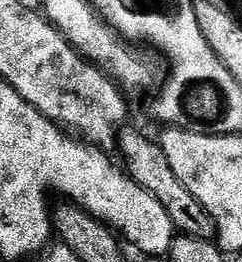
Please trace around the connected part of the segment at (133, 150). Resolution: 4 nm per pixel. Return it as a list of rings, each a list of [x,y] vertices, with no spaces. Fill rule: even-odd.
[[[127,124],[120,129],[117,135],[117,150],[123,153],[121,162],[127,175],[141,188],[145,188],[145,192],[149,192],[153,200],[159,201],[161,208],[165,208],[165,212],[169,212],[169,220],[173,220],[179,234],[188,234],[206,242],[216,237],[217,231],[213,216],[209,216],[201,200],[197,200],[197,196],[193,196],[193,192],[189,192],[189,188],[185,188],[181,180],[177,180],[177,172],[173,172],[169,159],[165,157],[165,152],[160,148],[158,141],[151,139],[150,142],[141,131],[134,130],[131,124]]]

